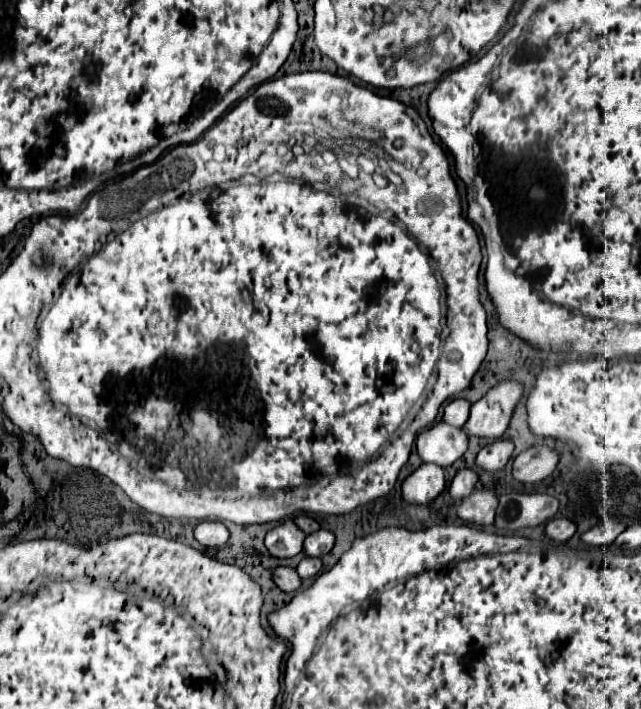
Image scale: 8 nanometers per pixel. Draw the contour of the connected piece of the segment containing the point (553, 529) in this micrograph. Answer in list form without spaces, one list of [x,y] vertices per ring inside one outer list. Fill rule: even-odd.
[[[551,518],[545,526],[545,532],[555,542],[567,542],[575,534],[577,526],[567,518]]]

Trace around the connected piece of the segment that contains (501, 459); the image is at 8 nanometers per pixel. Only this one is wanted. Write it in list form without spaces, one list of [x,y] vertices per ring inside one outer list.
[[[501,438],[501,440],[495,440],[495,442],[491,442],[479,450],[475,466],[495,472],[509,462],[511,454],[513,454],[513,442]]]

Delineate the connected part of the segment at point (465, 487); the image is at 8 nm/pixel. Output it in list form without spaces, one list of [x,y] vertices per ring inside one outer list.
[[[461,468],[461,470],[457,470],[457,474],[455,474],[453,482],[451,482],[451,488],[449,488],[451,498],[459,502],[461,498],[469,496],[471,490],[475,488],[477,480],[479,480],[479,474],[473,468]]]

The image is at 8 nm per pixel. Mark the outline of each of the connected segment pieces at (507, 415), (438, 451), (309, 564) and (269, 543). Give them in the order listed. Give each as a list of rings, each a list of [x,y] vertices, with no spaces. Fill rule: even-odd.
[[[503,380],[471,406],[471,416],[463,426],[469,436],[501,438],[523,396],[519,380]]]
[[[439,422],[417,436],[417,452],[423,462],[433,462],[443,468],[451,466],[459,460],[467,450],[469,438],[463,434],[463,428],[447,426],[447,422]]]
[[[303,558],[297,566],[297,574],[301,578],[311,578],[321,572],[321,558]]]
[[[287,518],[285,522],[267,532],[265,546],[269,554],[275,558],[291,558],[303,550],[303,540],[305,540],[303,530],[299,530],[295,522]]]

